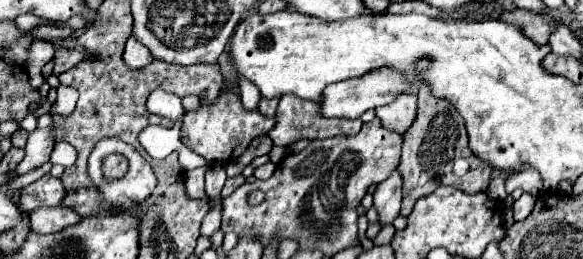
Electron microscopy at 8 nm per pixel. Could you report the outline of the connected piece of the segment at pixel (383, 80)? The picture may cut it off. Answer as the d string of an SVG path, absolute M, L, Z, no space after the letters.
M368 71L368 75L360 75L360 79L346 79L344 83L332 83L324 89L324 97L320 103L320 113L324 117L344 117L356 119L368 109L376 109L380 105L392 103L396 95L416 91L420 85L404 83L404 75L400 71Z

